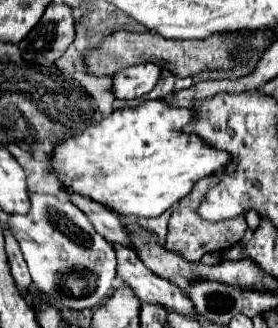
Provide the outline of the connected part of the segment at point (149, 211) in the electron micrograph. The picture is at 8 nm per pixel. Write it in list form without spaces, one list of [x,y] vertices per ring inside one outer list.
[[[146,99],[136,107],[116,109],[110,117],[88,127],[84,133],[58,141],[52,155],[54,171],[60,175],[60,183],[64,187],[86,195],[116,213],[132,217],[158,217],[166,209],[174,207],[182,197],[190,195],[190,189],[194,189],[202,177],[210,177],[230,163],[230,155],[226,155],[226,151],[206,145],[206,141],[202,141],[196,133],[182,133],[190,121],[194,121],[192,107],[174,109],[172,105],[166,105],[164,99]]]

